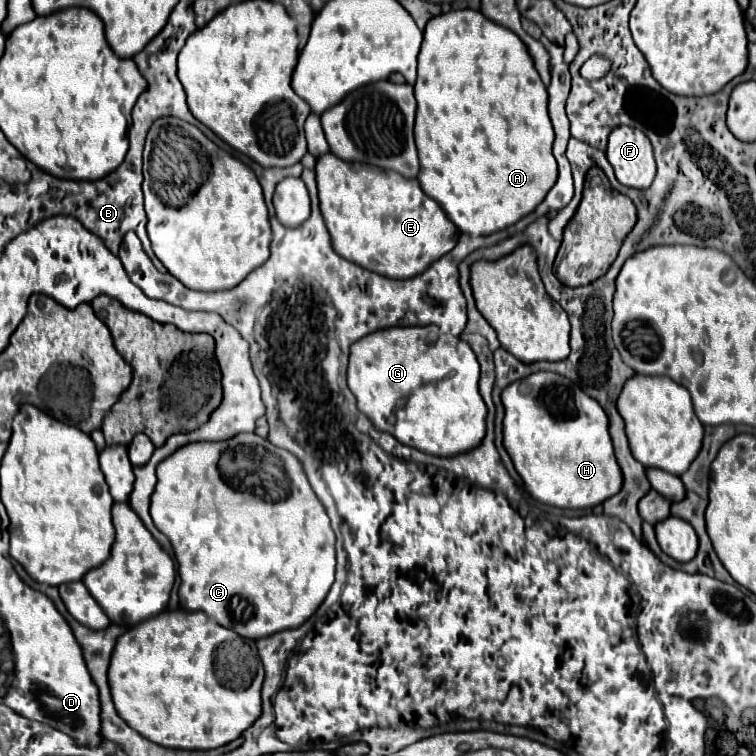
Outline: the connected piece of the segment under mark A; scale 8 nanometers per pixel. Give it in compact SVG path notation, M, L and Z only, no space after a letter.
M473 9L433 17L423 29L415 99L415 145L421 159L421 189L435 199L461 233L489 235L529 215L557 181L553 125L547 115L547 89L523 41Z

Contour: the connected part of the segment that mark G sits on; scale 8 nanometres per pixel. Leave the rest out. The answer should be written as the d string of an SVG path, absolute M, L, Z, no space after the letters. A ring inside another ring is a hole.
M387 327L379 329L351 347L347 383L357 397L357 407L377 429L397 437L403 445L437 457L455 457L473 449L485 437L487 405L479 393L479 363L463 339L449 339L437 327Z

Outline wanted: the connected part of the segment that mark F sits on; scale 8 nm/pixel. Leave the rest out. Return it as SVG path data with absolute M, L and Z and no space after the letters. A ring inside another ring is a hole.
M615 127L609 135L609 145L607 145L607 159L615 169L615 177L621 185L625 187L635 187L635 189L645 189L653 183L655 179L655 159L653 159L653 147L651 141L645 137L643 131L635 127Z

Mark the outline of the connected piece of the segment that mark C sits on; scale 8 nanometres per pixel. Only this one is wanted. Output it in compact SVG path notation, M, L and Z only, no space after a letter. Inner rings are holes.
M239 433L227 441L217 441L217 443L189 443L185 447L177 449L173 455L169 455L169 459L163 459L157 465L157 487L151 497L151 517L153 517L155 527L171 541L171 547L175 547L175 559L179 563L179 577L181 577L181 585L179 585L181 607L189 609L189 611L203 611L207 617L215 619L221 627L233 629L237 635L241 635L245 639L255 641L255 639L273 635L281 629L293 629L297 625L303 625L317 611L317 607L327 597L327 593L333 585L333 579L335 579L335 535L333 535L329 517L327 517L321 501L313 493L299 459L285 449L273 447L267 439L261 439L255 433ZM253 445L261 445L261 449L269 449L269 453L273 453L273 457L281 457L281 465L285 465L281 469L285 469L285 481L289 481L285 501L261 501L261 497L253 497L253 493L249 493L249 489L241 489L241 481L237 481L237 477L241 477L241 465L245 465L245 449L253 449Z

